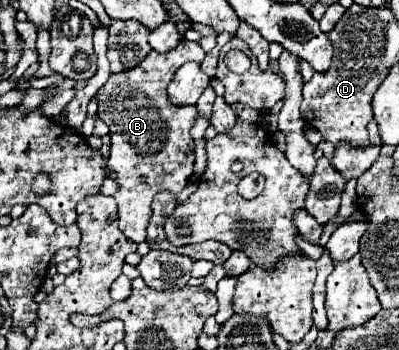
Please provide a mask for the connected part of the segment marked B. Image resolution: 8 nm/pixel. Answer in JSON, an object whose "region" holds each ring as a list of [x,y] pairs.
{"region":[[[181,39],[175,49],[167,53],[151,51],[137,67],[123,73],[113,73],[95,95],[99,101],[97,115],[109,125],[111,151],[107,167],[117,175],[115,199],[119,205],[119,229],[133,243],[145,241],[153,197],[159,191],[171,191],[177,195],[193,175],[195,145],[191,127],[195,125],[197,109],[193,105],[171,105],[167,99],[167,85],[185,61],[201,63],[203,57],[205,51],[199,43]]]}

